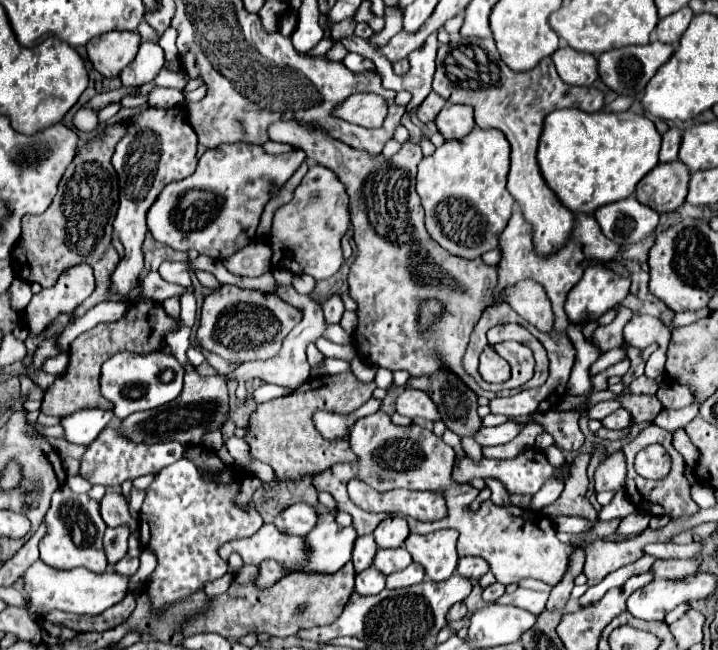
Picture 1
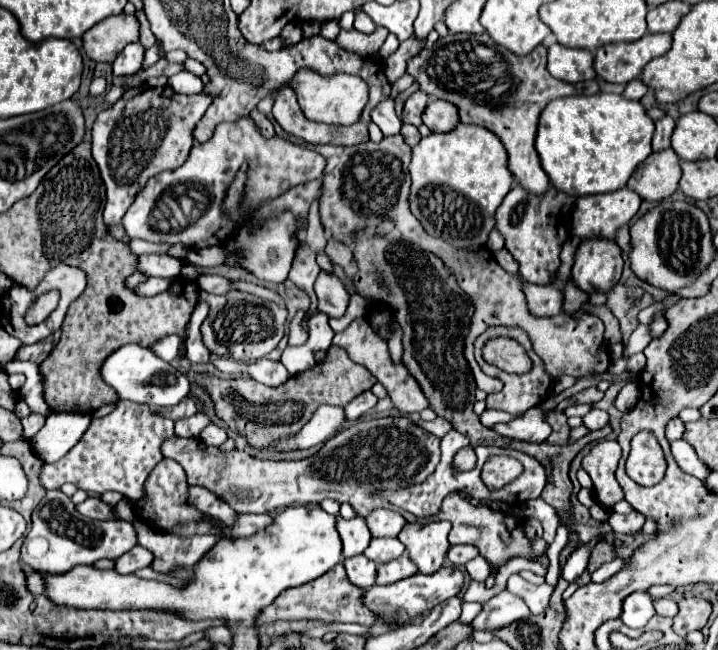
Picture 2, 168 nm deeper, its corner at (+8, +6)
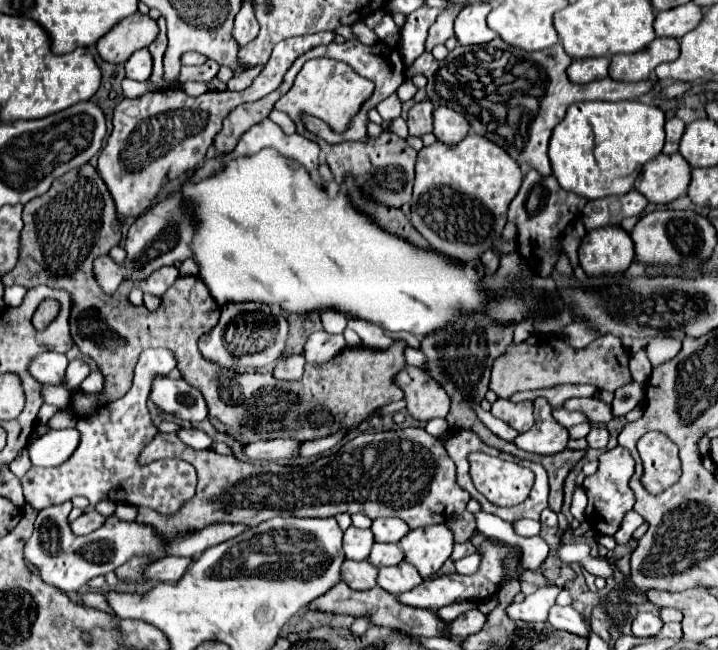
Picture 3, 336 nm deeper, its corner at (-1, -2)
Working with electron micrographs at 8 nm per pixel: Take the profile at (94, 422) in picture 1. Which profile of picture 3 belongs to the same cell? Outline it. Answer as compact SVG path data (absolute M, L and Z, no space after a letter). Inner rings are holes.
M77 428L49 430L29 444L29 458L33 466L59 466L67 460L79 444Z

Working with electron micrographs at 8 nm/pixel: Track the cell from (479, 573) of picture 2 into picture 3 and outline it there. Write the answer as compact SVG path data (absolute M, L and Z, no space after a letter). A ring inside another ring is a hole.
M471 554L471 556L463 558L463 560L457 560L455 562L455 570L459 574L475 574L477 568L479 568L479 560L481 560L479 554Z

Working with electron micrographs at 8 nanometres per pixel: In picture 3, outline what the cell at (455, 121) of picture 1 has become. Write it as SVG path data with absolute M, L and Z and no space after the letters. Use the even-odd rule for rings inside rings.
M439 106L433 112L433 134L443 144L459 144L469 134L469 122L455 110Z

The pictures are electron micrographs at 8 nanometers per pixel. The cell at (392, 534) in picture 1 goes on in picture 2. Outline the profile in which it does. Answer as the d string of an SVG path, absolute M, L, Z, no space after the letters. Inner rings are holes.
M378 508L374 510L368 518L368 528L374 538L384 538L384 536L398 536L400 530L404 528L406 520L400 512L394 512L390 508Z

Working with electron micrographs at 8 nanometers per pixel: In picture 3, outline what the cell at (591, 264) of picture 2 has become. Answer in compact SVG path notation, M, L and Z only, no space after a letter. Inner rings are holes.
M595 228L583 236L579 246L579 262L587 274L619 274L627 270L633 254L633 242L621 228Z

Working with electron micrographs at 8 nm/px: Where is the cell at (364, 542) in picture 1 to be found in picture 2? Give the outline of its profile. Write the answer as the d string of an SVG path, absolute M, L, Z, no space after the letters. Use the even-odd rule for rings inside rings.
M338 518L336 528L338 528L338 534L344 544L344 550L342 550L344 558L362 554L366 550L366 546L370 544L372 536L370 536L370 530L362 518L352 518L352 520Z

